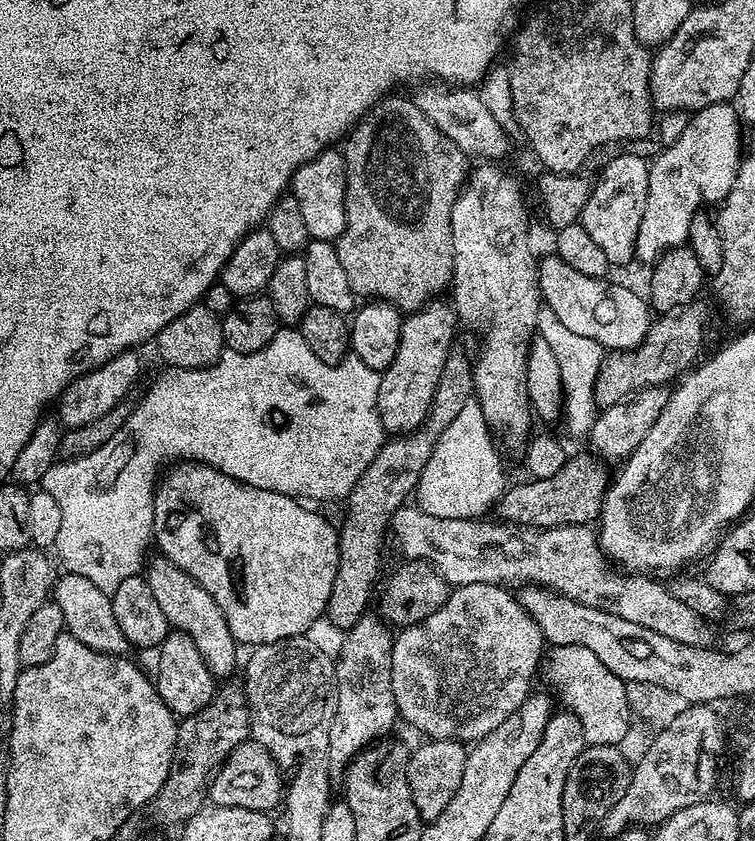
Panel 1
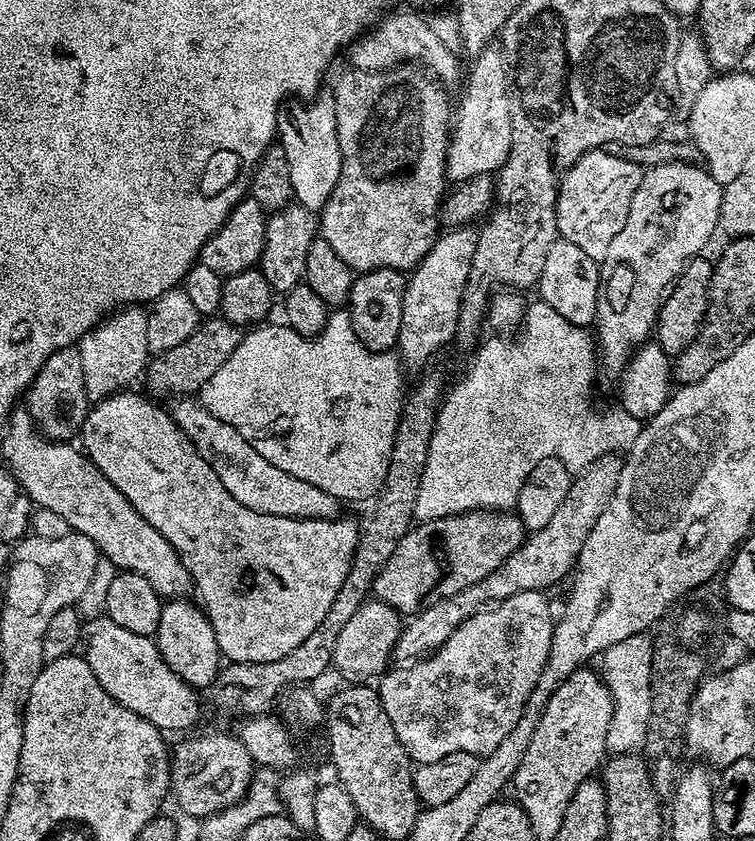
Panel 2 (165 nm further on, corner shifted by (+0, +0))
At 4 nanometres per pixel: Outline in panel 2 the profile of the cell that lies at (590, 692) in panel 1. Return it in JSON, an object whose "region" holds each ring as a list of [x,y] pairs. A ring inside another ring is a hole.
{"region":[[[631,635],[622,642],[616,642],[601,655],[601,679],[609,690],[614,702],[614,714],[607,734],[608,752],[613,755],[627,755],[640,750],[646,736],[651,731],[652,694],[654,677],[652,675],[653,641],[649,635]]]}

